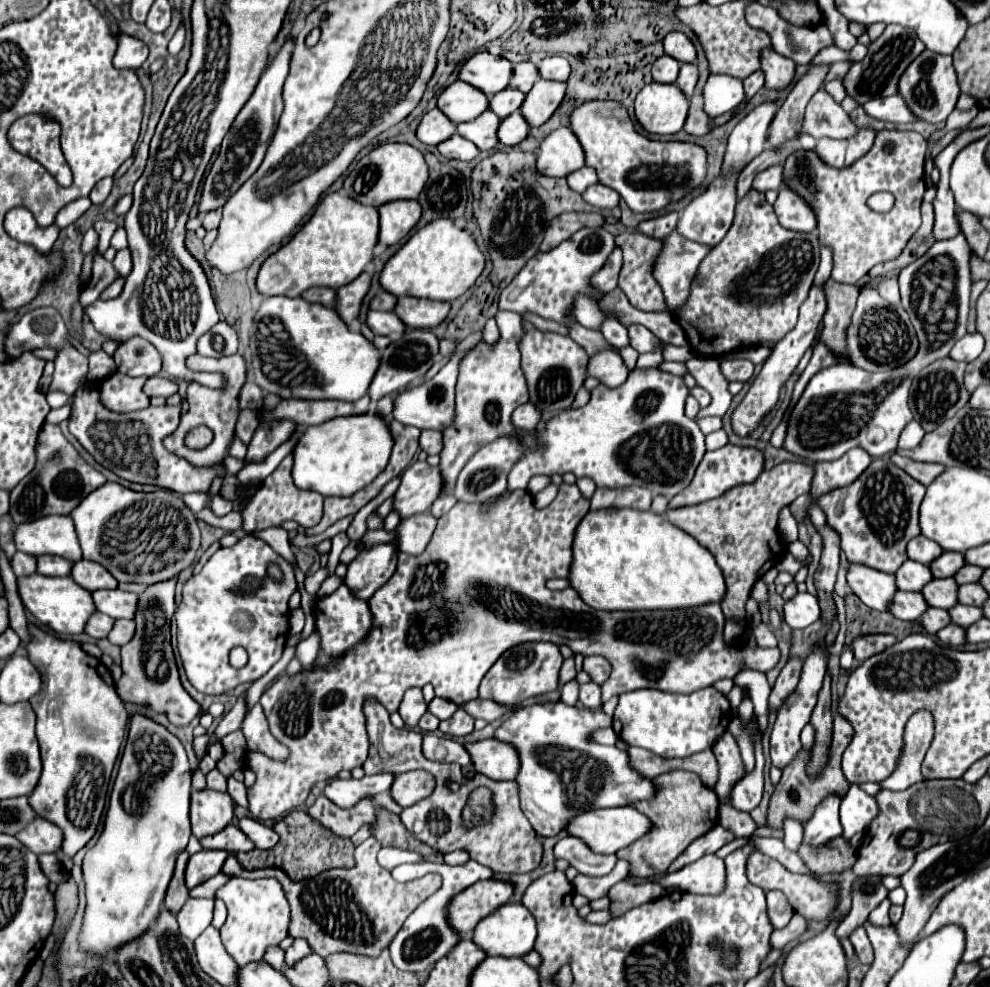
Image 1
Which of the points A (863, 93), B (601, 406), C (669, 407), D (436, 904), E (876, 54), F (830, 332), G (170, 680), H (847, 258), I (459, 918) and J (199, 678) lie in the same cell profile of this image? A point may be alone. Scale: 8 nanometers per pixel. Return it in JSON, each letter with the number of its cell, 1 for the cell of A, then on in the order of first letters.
{"A":1,"B":2,"C":2,"D":3,"E":1,"F":4,"G":5,"H":6,"I":7,"J":8}

